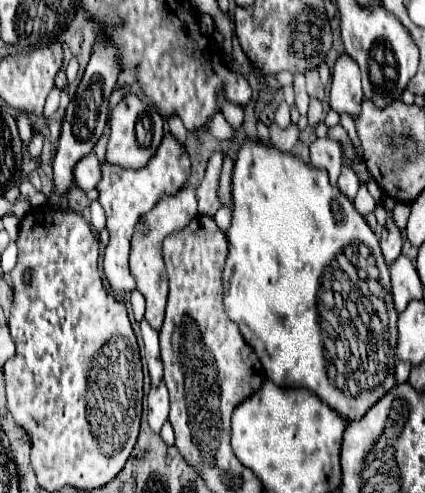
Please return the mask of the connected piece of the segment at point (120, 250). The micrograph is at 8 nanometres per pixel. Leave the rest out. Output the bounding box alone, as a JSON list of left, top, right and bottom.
[97,132,191,294]

